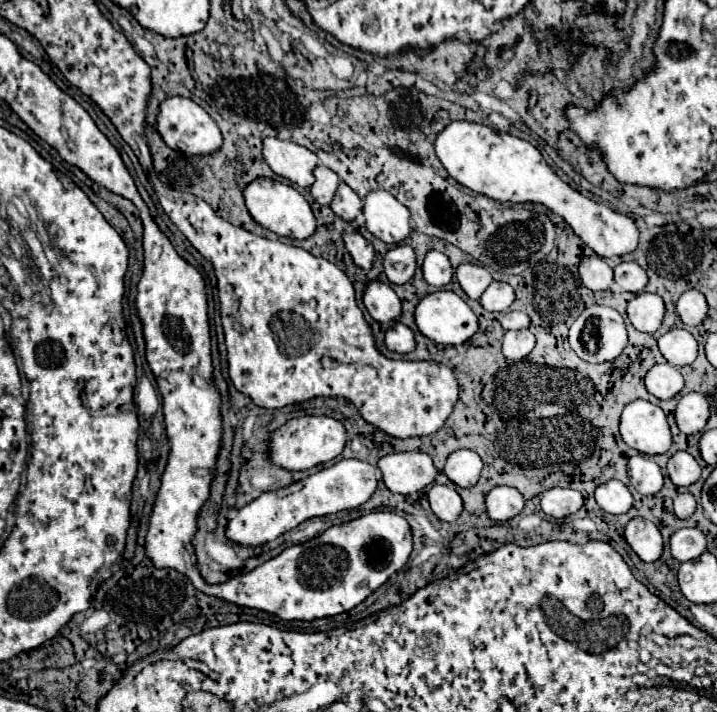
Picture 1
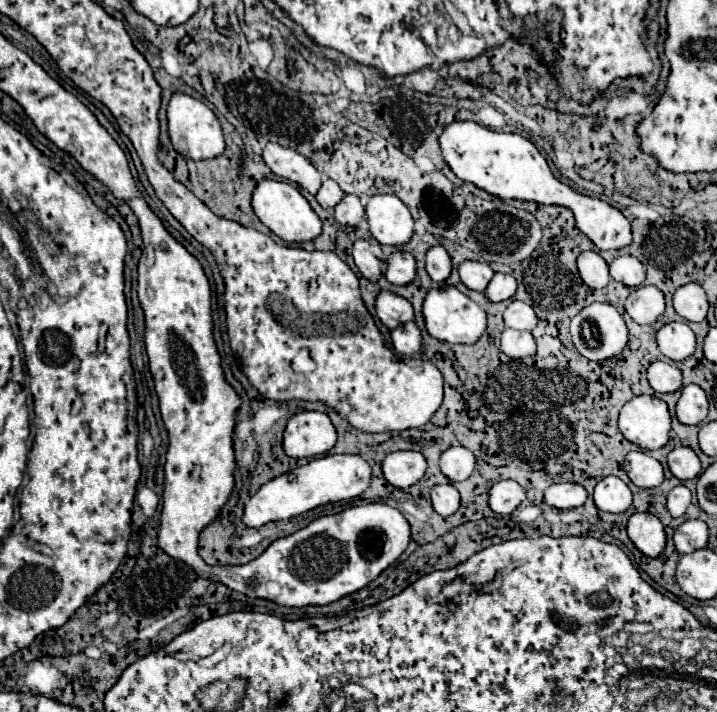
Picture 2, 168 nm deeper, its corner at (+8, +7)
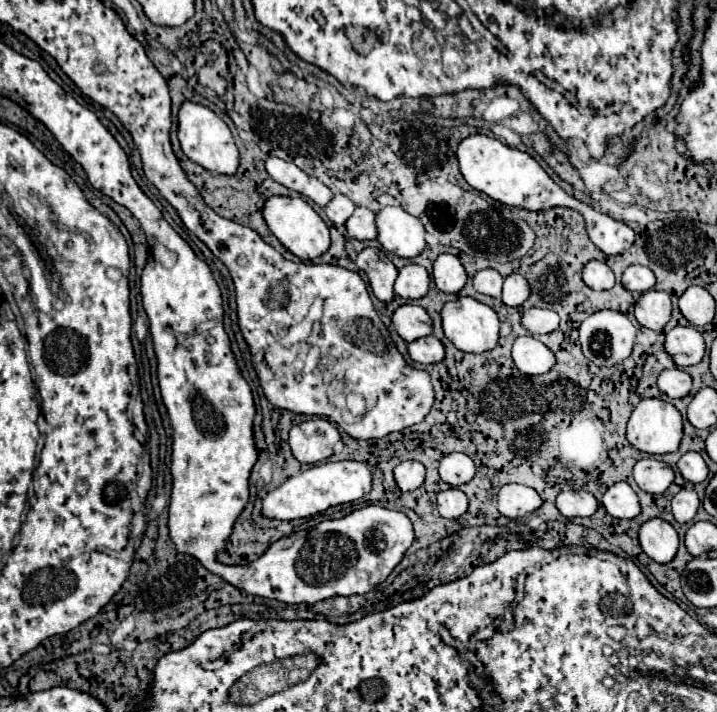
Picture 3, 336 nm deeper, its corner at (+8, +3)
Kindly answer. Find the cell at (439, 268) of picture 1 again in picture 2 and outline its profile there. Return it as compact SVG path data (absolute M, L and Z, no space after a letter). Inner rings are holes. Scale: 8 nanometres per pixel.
M433 246L425 256L425 270L433 282L445 282L451 274L451 258L443 246Z

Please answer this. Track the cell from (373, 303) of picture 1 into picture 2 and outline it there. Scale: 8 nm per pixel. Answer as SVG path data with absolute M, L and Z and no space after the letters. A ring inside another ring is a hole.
M381 290L377 294L377 298L375 298L375 312L377 312L377 318L389 330L397 328L403 322L413 320L413 306L411 306L411 302L401 298L399 294L393 294L393 292L387 292L387 290Z

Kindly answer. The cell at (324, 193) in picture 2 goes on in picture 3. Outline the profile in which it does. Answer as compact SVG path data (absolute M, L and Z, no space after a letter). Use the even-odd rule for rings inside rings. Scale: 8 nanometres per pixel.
M335 194L335 198L325 206L325 214L335 226L345 224L353 214L353 210L355 210L355 204L343 194Z

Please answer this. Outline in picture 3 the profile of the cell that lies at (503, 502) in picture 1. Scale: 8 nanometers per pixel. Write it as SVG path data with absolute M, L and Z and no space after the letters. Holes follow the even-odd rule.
M505 484L499 490L499 512L507 518L525 518L539 510L543 504L541 496L523 484Z

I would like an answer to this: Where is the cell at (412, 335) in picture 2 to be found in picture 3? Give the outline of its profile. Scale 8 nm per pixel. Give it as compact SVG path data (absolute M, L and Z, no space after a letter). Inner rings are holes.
M427 336L423 340L415 340L409 344L409 354L415 362L421 364L439 364L445 358L445 348L435 336Z

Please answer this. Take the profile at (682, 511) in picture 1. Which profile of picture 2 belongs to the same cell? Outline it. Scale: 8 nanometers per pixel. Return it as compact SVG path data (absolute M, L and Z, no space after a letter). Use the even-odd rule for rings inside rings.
M683 484L675 486L667 494L667 510L671 512L671 516L683 516L689 504L691 504L691 492Z

